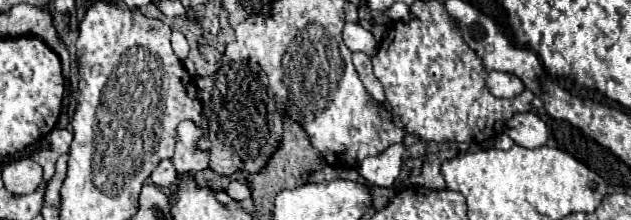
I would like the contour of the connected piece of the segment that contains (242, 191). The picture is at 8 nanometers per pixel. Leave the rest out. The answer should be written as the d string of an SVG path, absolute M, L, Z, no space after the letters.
M231 181L231 185L227 187L227 193L235 201L243 201L243 199L249 199L251 197L249 187L245 183L241 183L241 181Z

